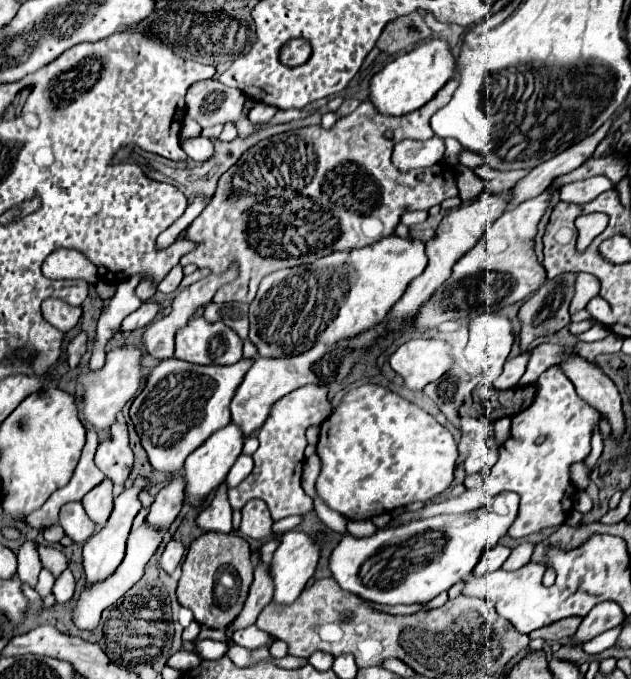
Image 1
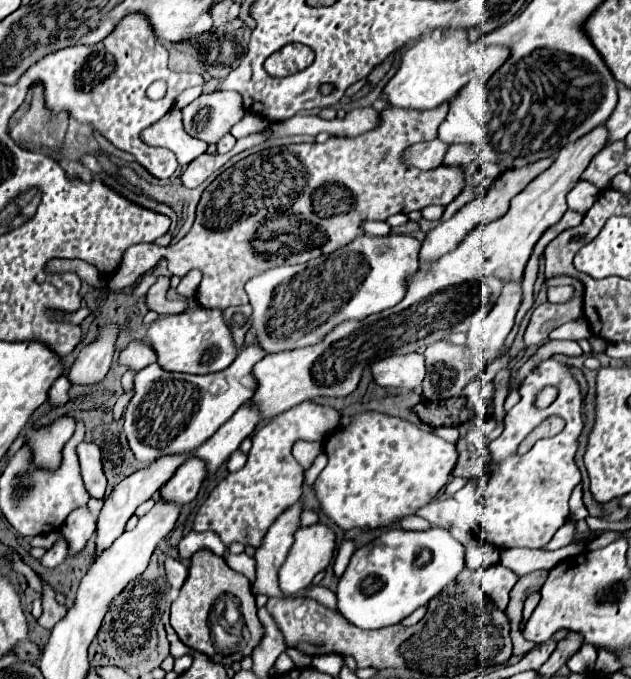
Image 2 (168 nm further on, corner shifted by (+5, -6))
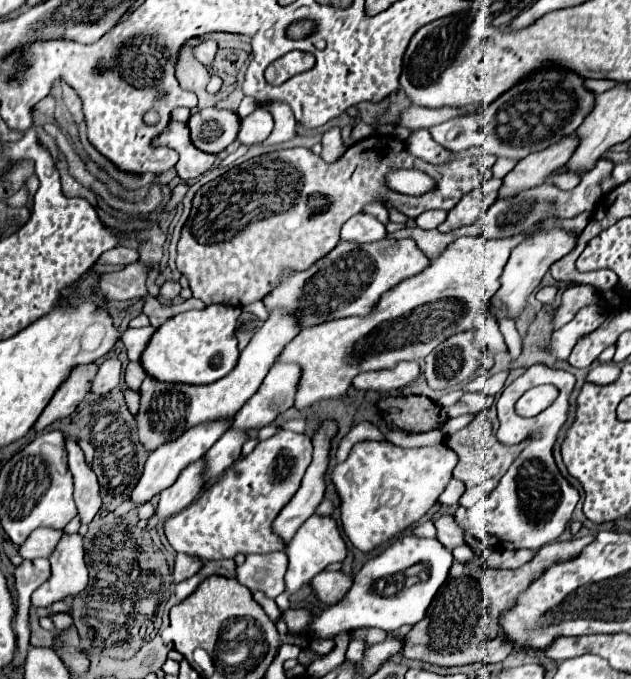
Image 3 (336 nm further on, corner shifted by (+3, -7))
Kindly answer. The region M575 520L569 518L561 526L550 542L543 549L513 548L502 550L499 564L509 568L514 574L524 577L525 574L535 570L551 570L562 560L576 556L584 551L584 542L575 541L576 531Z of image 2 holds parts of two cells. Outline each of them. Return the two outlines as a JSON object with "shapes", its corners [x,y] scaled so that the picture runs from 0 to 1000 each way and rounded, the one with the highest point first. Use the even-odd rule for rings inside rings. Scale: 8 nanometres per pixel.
{"shapes":[[[[902,763],[902,766],[883,781],[878,791],[872,794],[872,798],[868,798],[861,809],[880,811],[908,800],[908,797],[911,797],[911,789],[916,788],[916,784],[913,782],[913,772],[910,772],[910,769],[911,766]]],[[[908,797],[902,804],[886,810],[868,811],[862,809],[813,807],[796,810],[791,831],[807,837],[815,845],[830,850],[832,845],[848,842],[848,839],[873,839],[891,825],[913,819],[927,809],[924,797]]]]}

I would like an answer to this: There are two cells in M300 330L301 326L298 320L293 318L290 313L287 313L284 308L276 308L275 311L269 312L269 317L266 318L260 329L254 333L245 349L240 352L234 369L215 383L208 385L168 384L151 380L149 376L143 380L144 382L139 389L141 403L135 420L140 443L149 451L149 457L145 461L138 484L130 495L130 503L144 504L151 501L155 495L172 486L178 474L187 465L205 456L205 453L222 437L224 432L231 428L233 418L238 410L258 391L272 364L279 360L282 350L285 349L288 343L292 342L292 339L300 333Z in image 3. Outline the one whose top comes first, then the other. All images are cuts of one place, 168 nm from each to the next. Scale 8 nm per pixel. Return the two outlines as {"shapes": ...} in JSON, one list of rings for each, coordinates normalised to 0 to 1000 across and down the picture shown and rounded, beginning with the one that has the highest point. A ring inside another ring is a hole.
{"shapes":[[[[450,454],[426,459],[426,467],[403,490],[377,533],[361,552],[330,567],[266,566],[239,560],[233,554],[220,573],[223,594],[214,614],[222,652],[236,666],[281,648],[307,626],[331,624],[331,620],[363,619],[409,576],[431,536],[442,530],[447,515],[475,490],[474,473]]],[[[363,616],[363,619],[331,620],[331,624],[307,626],[306,630],[296,632],[293,639],[287,641],[287,644],[281,644],[281,648],[273,648],[268,652],[254,655],[254,658],[244,661],[242,666],[236,666],[236,673],[227,688],[227,697],[206,729],[206,741],[228,742],[236,739],[246,729],[250,729],[260,723],[260,720],[273,716],[282,698],[285,698],[296,685],[325,672],[325,667],[352,644],[355,636],[366,630],[368,622],[369,616]]]]}

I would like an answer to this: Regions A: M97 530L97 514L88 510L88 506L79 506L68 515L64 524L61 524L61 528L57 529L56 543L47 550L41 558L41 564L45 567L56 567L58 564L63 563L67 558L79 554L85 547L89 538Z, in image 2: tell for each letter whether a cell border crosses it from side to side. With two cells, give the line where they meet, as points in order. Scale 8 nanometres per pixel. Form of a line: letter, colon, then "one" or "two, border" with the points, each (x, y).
A: two, border (60, 529), (67, 541), (69, 556)

